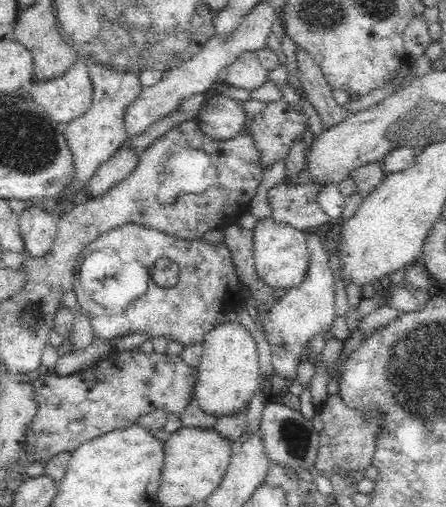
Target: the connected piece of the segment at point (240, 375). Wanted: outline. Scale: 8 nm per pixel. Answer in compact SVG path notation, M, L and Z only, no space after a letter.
M239 321L219 322L202 342L204 350L199 366L195 396L203 411L216 417L237 412L257 394L260 384L257 342Z

